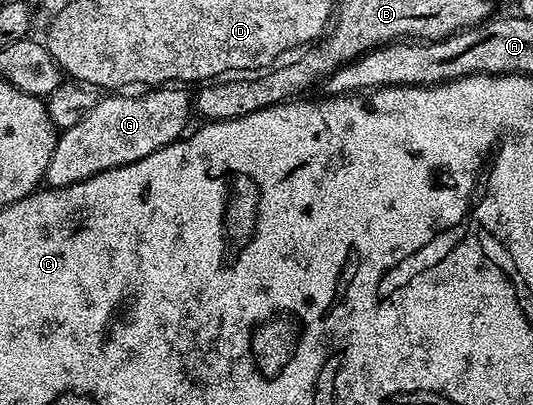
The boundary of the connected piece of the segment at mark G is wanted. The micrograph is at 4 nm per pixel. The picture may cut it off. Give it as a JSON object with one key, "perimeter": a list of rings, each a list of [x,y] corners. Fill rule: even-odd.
{"perimeter":[[[157,86],[152,90],[142,91],[145,92],[142,96],[109,94],[98,100],[90,112],[86,112],[79,122],[75,122],[75,126],[64,129],[58,135],[53,157],[45,171],[44,183],[51,188],[71,186],[75,182],[83,182],[103,170],[139,162],[139,158],[147,158],[147,154],[155,154],[155,150],[182,139],[186,135],[185,127],[189,124],[189,112],[191,116],[191,96],[190,93],[188,96],[181,88],[184,87]]]}

